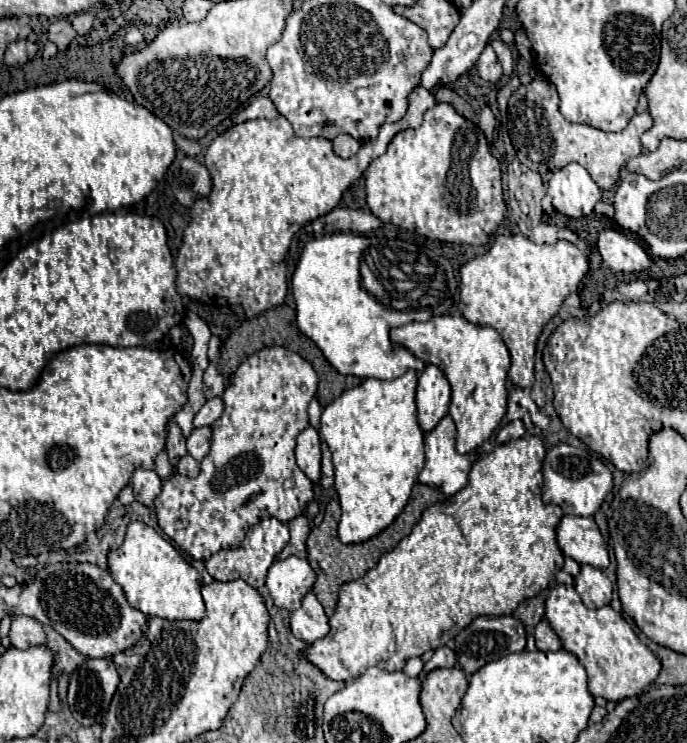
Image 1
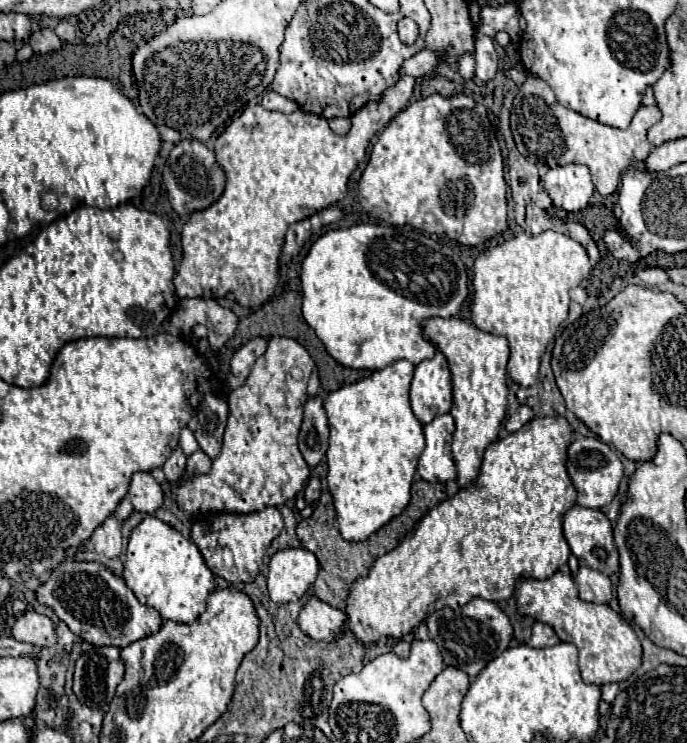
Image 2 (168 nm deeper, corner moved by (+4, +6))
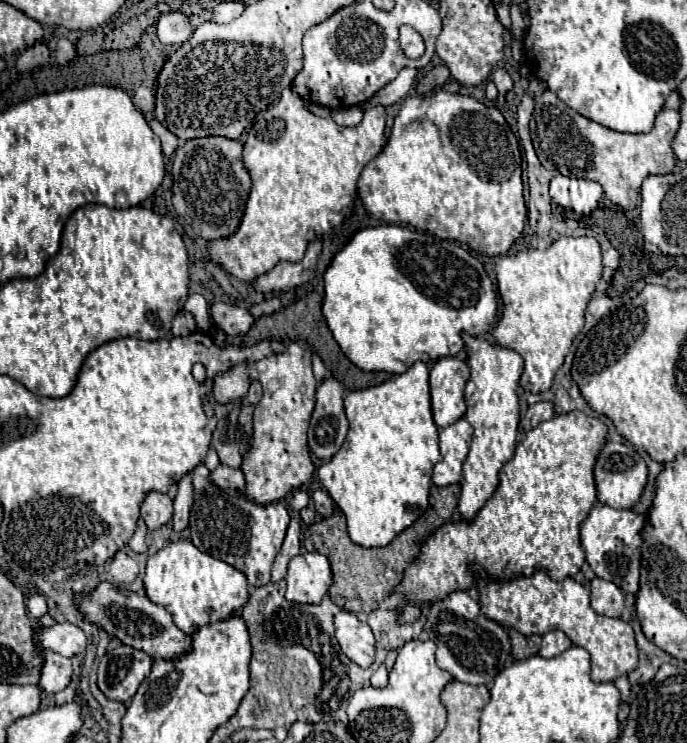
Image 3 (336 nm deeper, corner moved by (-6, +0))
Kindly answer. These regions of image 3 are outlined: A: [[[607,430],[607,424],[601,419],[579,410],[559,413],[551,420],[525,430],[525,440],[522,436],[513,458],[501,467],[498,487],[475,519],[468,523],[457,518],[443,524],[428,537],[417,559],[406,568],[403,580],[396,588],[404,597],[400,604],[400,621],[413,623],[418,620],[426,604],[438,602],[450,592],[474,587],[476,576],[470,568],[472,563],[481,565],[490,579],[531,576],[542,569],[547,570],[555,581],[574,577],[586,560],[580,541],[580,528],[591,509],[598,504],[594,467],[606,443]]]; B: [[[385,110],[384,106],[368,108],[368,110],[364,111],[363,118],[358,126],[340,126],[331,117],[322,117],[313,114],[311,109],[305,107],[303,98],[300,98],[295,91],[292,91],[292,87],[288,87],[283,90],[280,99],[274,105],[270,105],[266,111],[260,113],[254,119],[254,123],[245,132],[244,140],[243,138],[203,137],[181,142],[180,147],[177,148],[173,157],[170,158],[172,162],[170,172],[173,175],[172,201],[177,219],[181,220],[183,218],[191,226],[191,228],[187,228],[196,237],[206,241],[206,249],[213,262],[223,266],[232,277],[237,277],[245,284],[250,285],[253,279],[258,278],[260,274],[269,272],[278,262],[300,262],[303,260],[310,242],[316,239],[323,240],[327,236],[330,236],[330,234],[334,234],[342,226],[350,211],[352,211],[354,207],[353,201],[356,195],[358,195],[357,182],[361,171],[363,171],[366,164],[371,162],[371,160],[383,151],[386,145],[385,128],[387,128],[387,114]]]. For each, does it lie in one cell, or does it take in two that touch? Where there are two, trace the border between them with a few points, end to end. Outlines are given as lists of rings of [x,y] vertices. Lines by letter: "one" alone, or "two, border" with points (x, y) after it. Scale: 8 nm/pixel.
A: one
B: two, border (244, 140), (242, 159), (250, 175), (251, 186), (242, 219), (228, 237), (206, 243)

